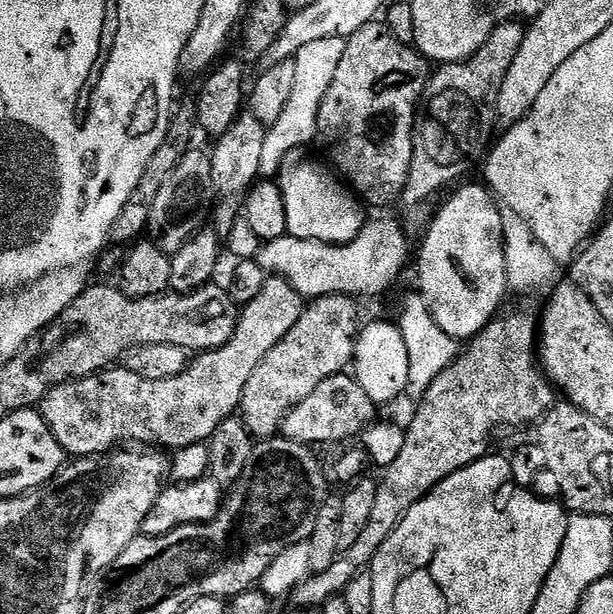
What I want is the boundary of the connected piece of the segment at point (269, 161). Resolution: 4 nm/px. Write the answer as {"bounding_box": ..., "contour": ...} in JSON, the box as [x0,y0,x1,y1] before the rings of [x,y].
{"bounding_box":[260,37,345,180],"contour":[[[322,37],[322,41],[310,41],[310,45],[302,45],[297,53],[294,90],[290,93],[290,101],[286,104],[282,117],[278,117],[278,121],[274,121],[274,125],[268,128],[266,142],[262,144],[260,174],[265,180],[275,180],[289,155],[299,152],[299,147],[316,139],[318,109],[322,105],[322,97],[326,97],[326,89],[330,89],[330,81],[334,81],[334,72],[338,70],[338,61],[342,61],[344,45],[345,40],[338,37]]]}

